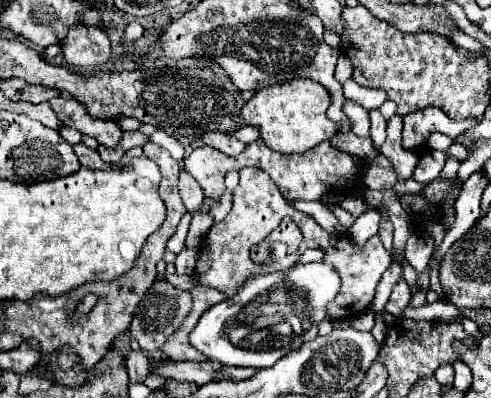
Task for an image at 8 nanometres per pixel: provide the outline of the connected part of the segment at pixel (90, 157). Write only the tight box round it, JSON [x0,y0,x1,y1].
[73,143,107,169]

